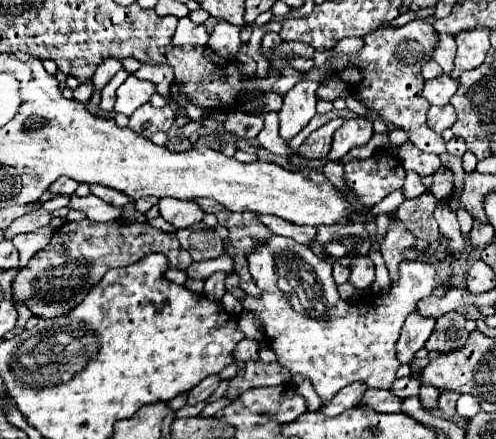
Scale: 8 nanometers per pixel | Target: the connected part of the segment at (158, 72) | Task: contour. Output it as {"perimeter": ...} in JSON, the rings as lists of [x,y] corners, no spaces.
{"perimeter":[[[143,64],[135,72],[135,76],[141,78],[141,80],[153,82],[155,88],[157,88],[157,94],[161,94],[167,100],[167,104],[171,102],[171,94],[169,94],[169,88],[171,88],[171,82],[173,82],[171,66],[147,66],[147,64]]]}

